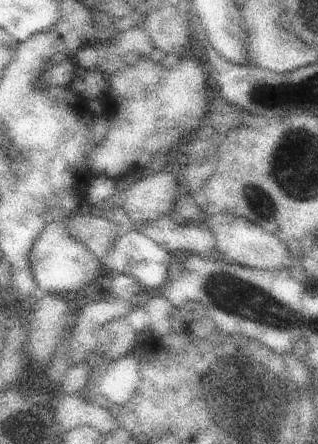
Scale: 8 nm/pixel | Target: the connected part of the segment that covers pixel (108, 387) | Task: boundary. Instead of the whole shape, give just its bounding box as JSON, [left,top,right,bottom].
[99,356,139,406]

